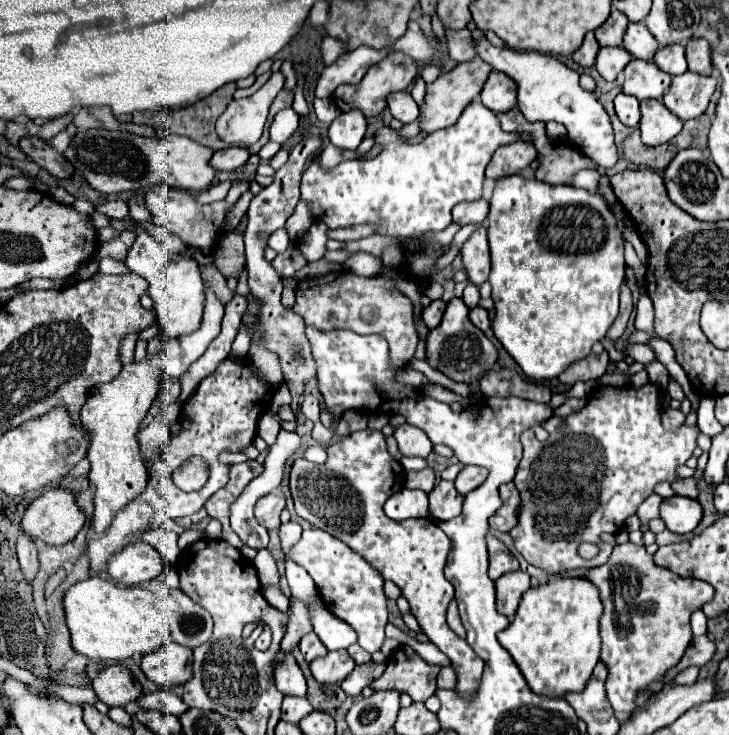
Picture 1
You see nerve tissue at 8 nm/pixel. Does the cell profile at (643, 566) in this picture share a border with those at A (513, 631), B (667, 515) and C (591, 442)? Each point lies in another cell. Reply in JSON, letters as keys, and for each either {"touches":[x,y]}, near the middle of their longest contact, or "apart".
{"A":{"touches":[601,613]},"B":"apart","C":{"touches":[605,561]}}

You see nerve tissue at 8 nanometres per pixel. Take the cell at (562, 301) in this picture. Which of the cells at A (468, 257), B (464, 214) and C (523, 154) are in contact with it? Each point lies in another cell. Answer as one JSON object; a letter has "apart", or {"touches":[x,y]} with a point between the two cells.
{"A":{"touches":[489,251]},"B":{"touches":[488,211]},"C":{"touches":[509,175]}}

